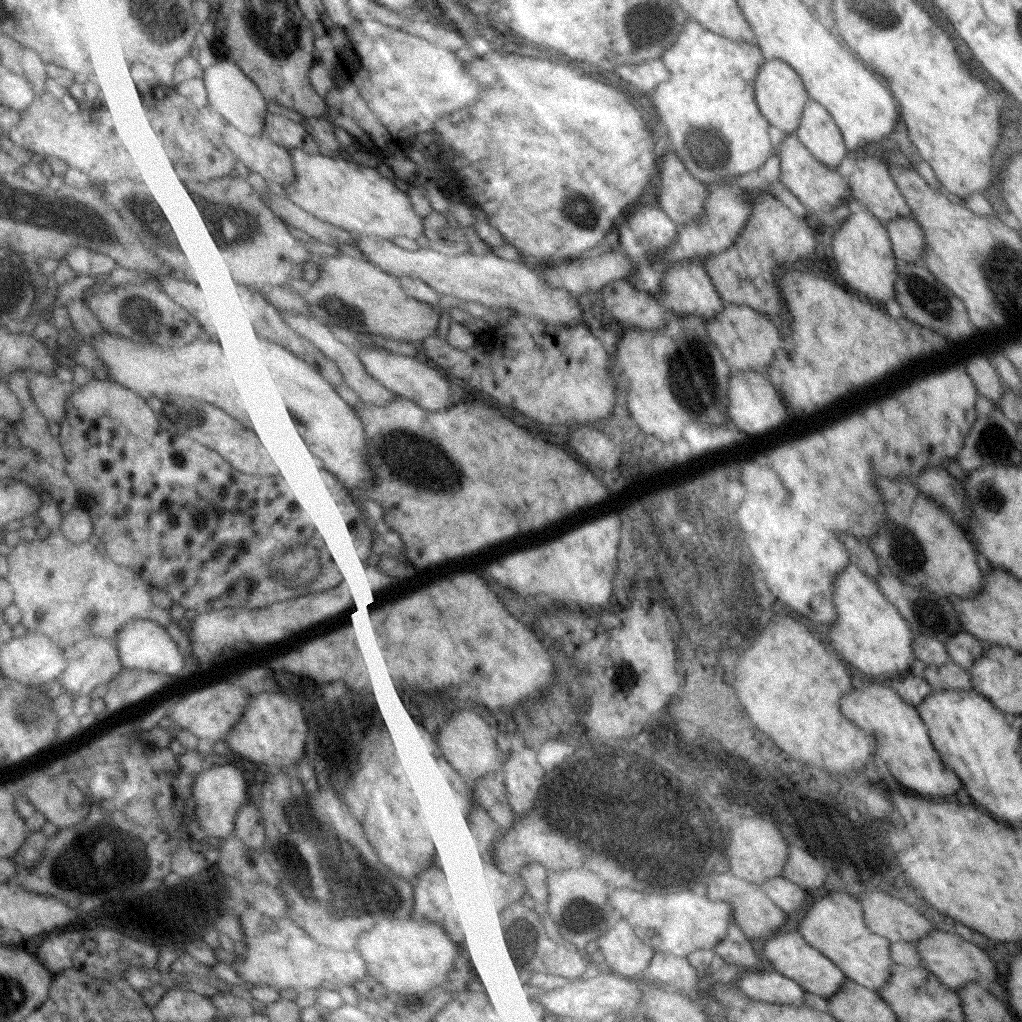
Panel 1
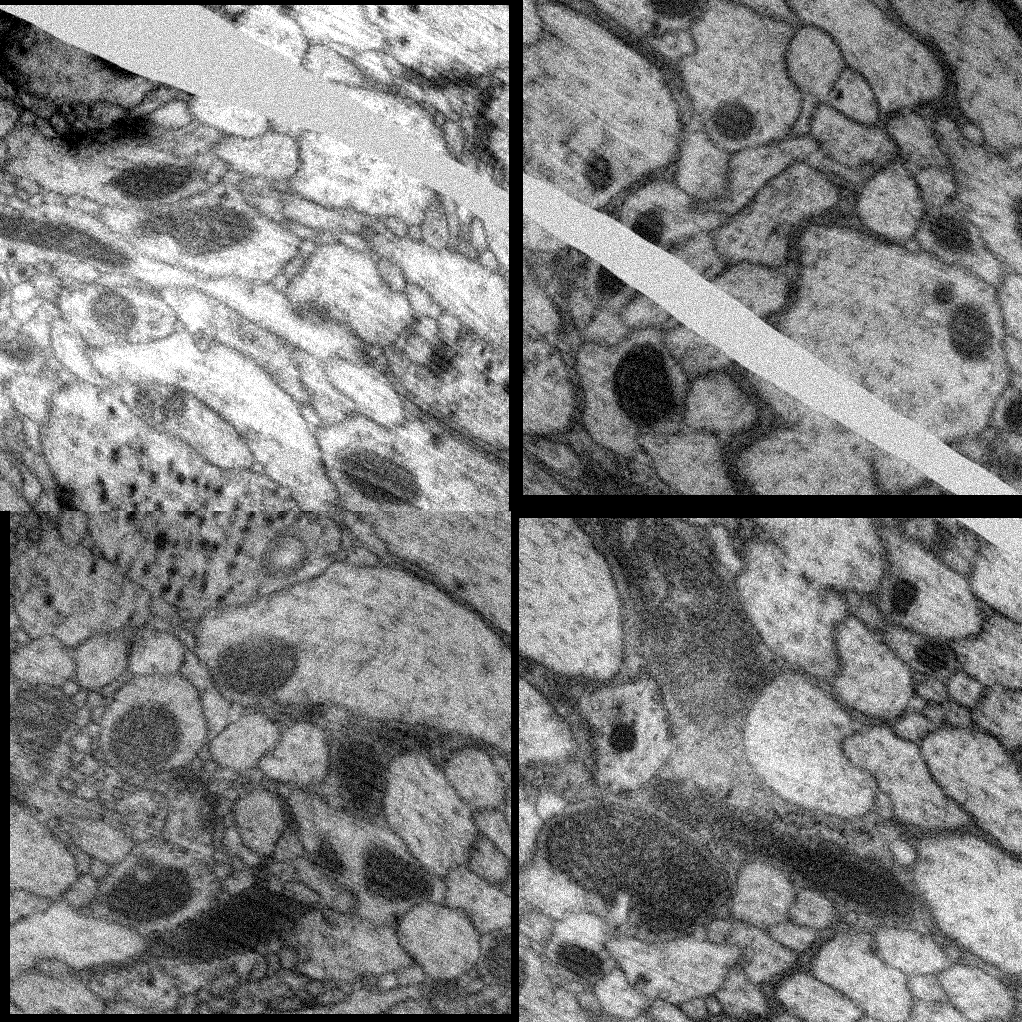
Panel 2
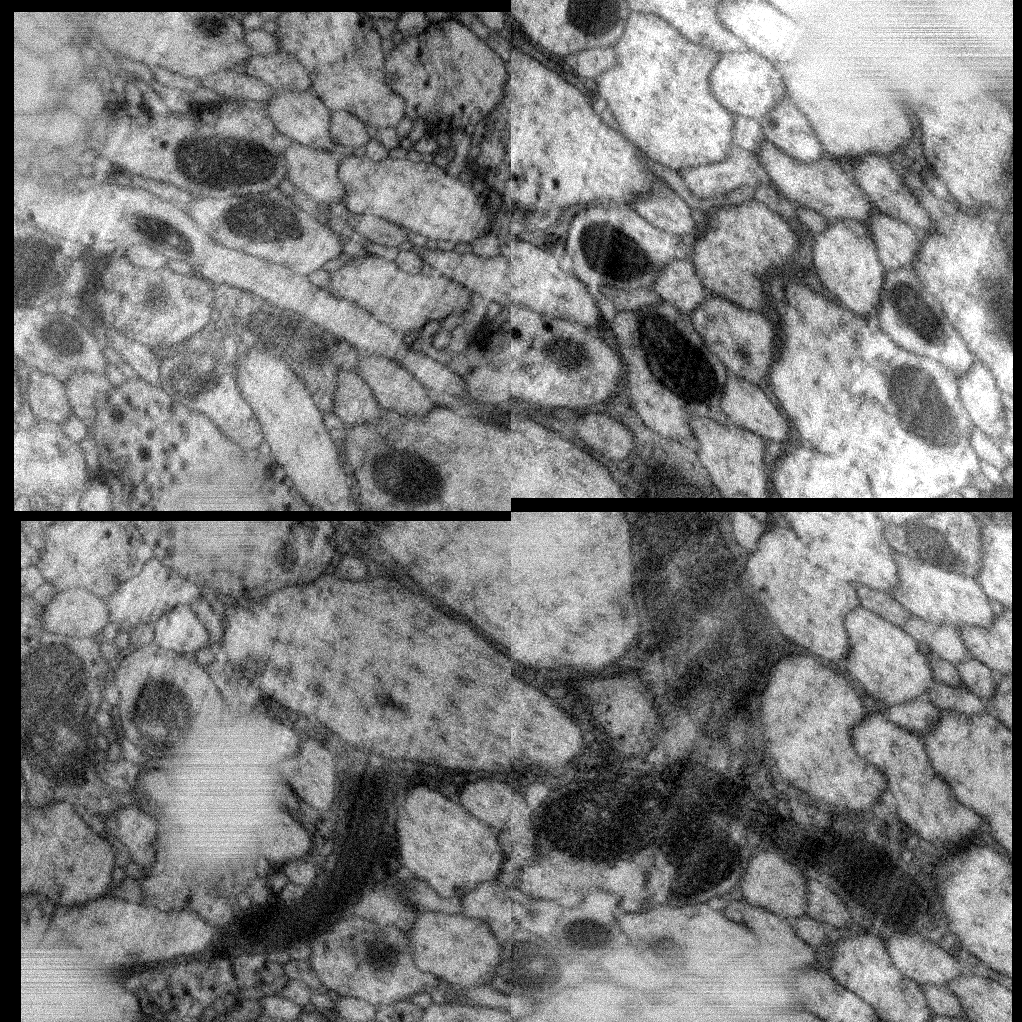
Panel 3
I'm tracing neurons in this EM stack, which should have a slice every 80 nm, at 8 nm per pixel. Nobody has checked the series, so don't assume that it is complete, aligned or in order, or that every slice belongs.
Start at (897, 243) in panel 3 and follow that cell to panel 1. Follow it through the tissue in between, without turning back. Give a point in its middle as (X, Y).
(906, 238)

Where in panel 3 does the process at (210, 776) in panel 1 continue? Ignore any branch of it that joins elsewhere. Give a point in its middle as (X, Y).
(279, 836)

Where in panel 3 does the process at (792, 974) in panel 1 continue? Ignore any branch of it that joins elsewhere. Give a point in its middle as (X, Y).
(844, 1012)

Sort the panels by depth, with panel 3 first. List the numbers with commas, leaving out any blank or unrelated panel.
3, 2, 1

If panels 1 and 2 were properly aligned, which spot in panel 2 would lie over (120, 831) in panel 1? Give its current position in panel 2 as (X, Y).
(162, 859)

